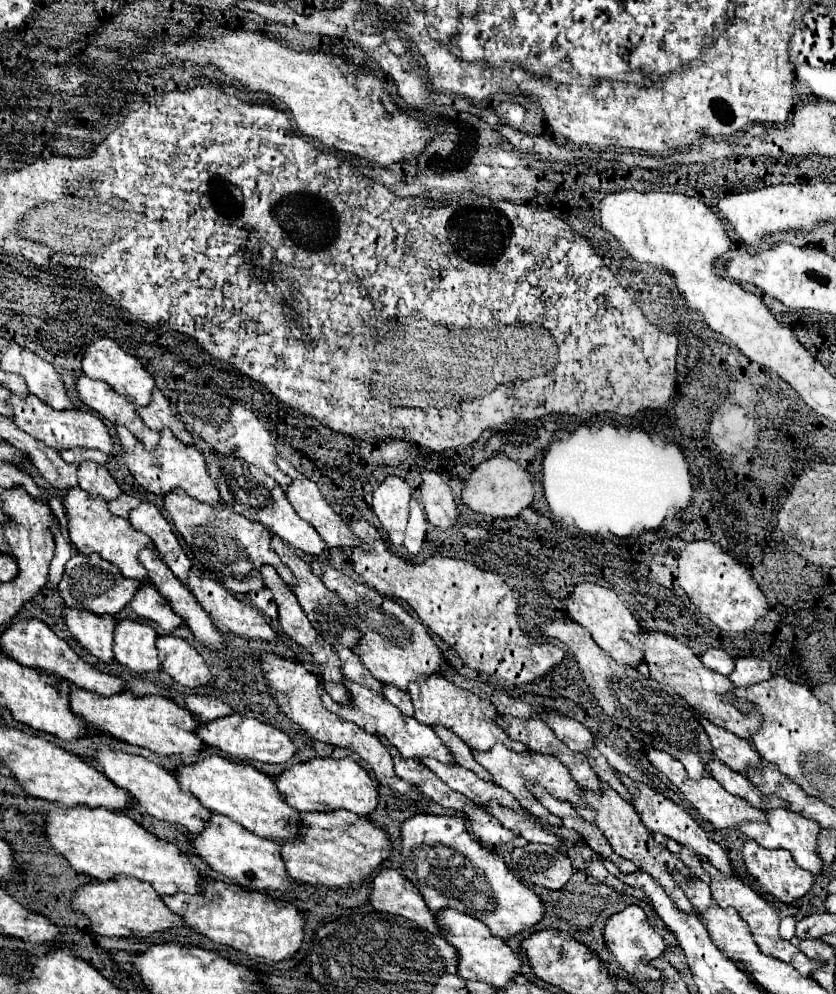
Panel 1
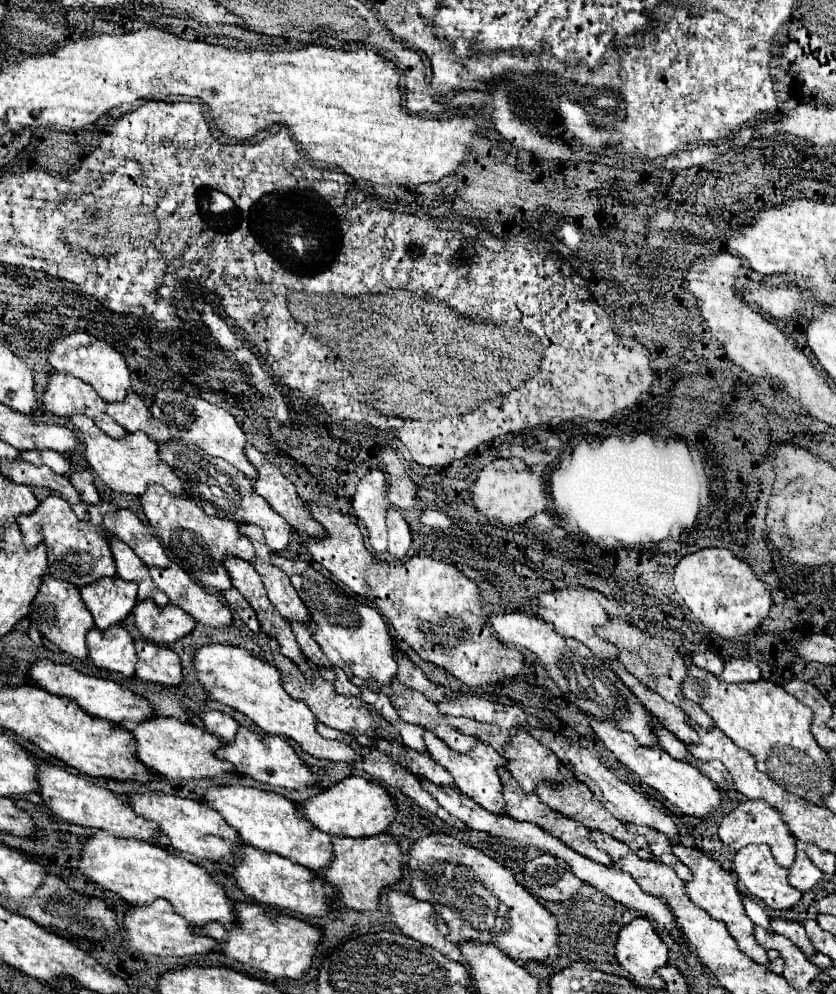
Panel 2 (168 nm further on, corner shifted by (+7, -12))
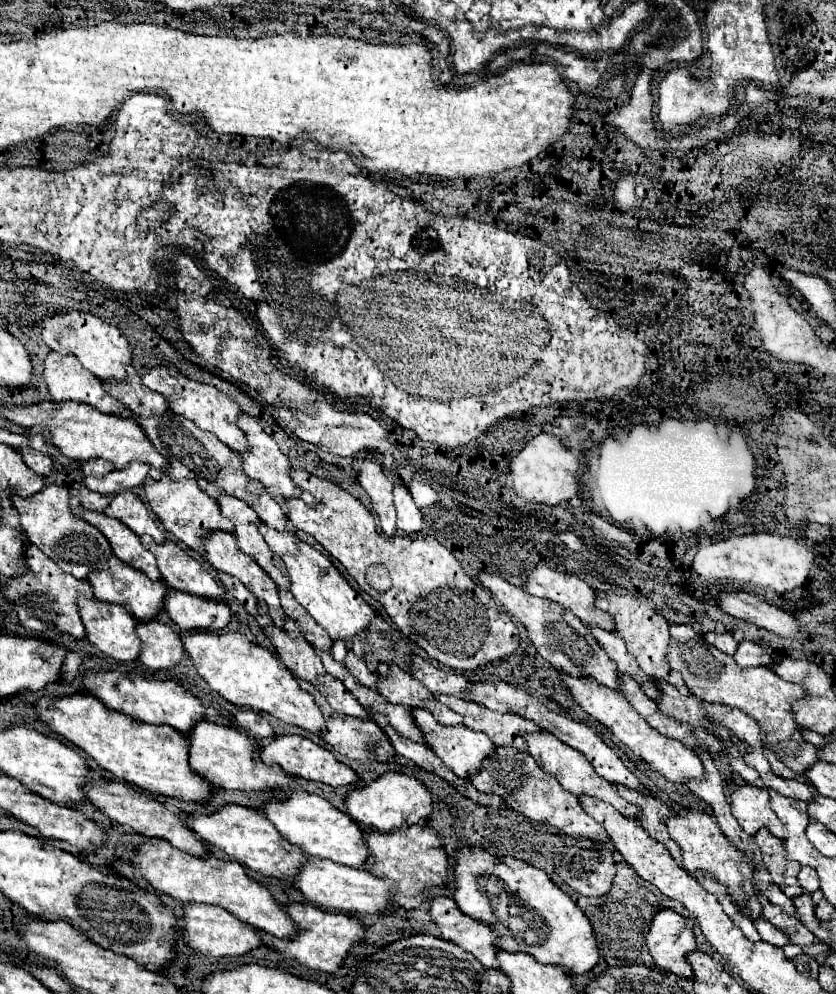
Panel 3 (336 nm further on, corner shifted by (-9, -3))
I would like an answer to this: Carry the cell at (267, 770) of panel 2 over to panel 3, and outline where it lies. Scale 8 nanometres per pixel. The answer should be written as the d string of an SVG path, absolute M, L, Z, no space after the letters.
M278 735L272 737L270 743L260 747L260 757L266 765L280 765L288 775L292 777L302 777L308 781L318 781L318 783L326 783L332 787L340 787L340 785L350 785L356 781L356 773L344 765L342 761L338 761L338 757L334 757L332 751L318 747L314 741L300 737L300 735Z

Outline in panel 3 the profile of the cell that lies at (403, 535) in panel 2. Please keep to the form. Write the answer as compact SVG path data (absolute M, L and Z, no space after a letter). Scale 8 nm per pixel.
M402 485L394 487L394 505L398 513L398 533L410 537L422 529L422 511L414 503L410 491Z

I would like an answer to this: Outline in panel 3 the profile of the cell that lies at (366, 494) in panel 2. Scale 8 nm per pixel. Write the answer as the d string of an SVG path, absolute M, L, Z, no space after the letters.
M368 457L360 469L358 483L370 495L374 511L378 513L380 527L386 535L396 533L396 511L392 503L392 479L384 473L384 465L376 457Z

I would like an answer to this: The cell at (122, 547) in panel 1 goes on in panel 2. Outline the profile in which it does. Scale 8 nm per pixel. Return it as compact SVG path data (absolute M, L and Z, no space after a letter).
M46 496L34 512L18 516L18 526L24 538L26 548L36 548L40 544L46 546L46 556L50 554L48 570L52 576L64 582L72 582L74 586L82 588L98 578L104 576L116 576L114 558L108 546L108 532L100 526L92 526L88 522L82 522L72 512L70 504L60 496Z

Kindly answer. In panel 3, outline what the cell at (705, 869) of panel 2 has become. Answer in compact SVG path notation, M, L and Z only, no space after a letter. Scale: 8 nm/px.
M700 811L680 813L678 817L664 819L664 823L668 825L670 837L682 847L682 853L684 853L682 867L690 875L696 875L698 871L704 871L704 873L712 875L720 885L726 887L726 891L732 897L736 909L742 915L746 915L748 919L756 921L762 915L762 905L758 903L758 897L756 895L746 895L746 889L744 889L744 873L742 873L742 853L724 837L724 833L718 827L718 823L710 815L700 813Z

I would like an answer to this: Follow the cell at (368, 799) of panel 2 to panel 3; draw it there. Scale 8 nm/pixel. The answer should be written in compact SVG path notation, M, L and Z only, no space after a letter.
M384 773L378 779L374 779L366 787L356 787L346 795L346 809L348 815L362 823L362 827L370 827L382 833L396 831L402 825L414 825L426 819L432 813L432 797L430 791L418 783L412 775L404 773Z

